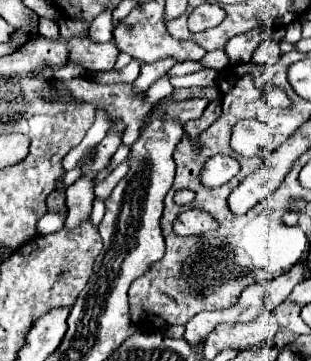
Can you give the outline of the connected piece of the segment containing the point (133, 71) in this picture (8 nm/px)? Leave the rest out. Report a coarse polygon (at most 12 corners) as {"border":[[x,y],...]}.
{"border":[[140,60],[122,70],[92,72],[100,84],[132,84],[140,74]]}

